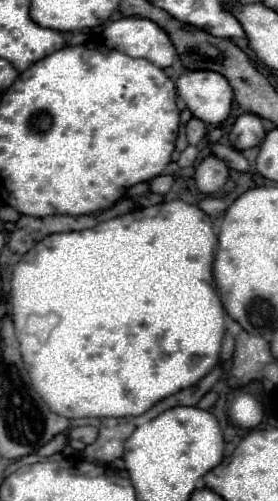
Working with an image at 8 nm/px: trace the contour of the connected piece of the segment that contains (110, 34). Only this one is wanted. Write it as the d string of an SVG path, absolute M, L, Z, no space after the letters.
M122 17L112 21L102 37L108 49L122 51L136 59L148 59L160 69L170 67L176 57L170 37L148 19Z

